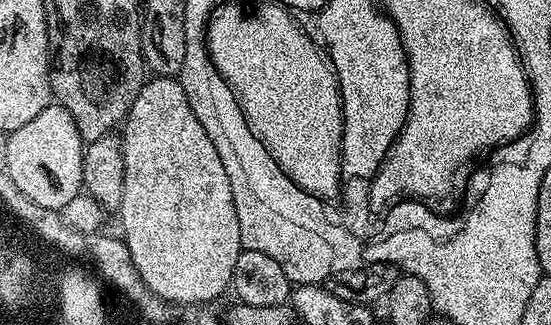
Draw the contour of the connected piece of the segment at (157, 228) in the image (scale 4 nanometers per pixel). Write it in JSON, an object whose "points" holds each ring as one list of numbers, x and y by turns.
{"points":[[152,77,142,85,122,124,122,157,126,161,126,181,122,181,118,218,134,269,138,269,145,285,168,303,211,304,211,299,232,286,234,264,242,250,238,209,234,209,234,193,222,157,218,157,214,141,206,137,206,129,194,117,179,78]]}

